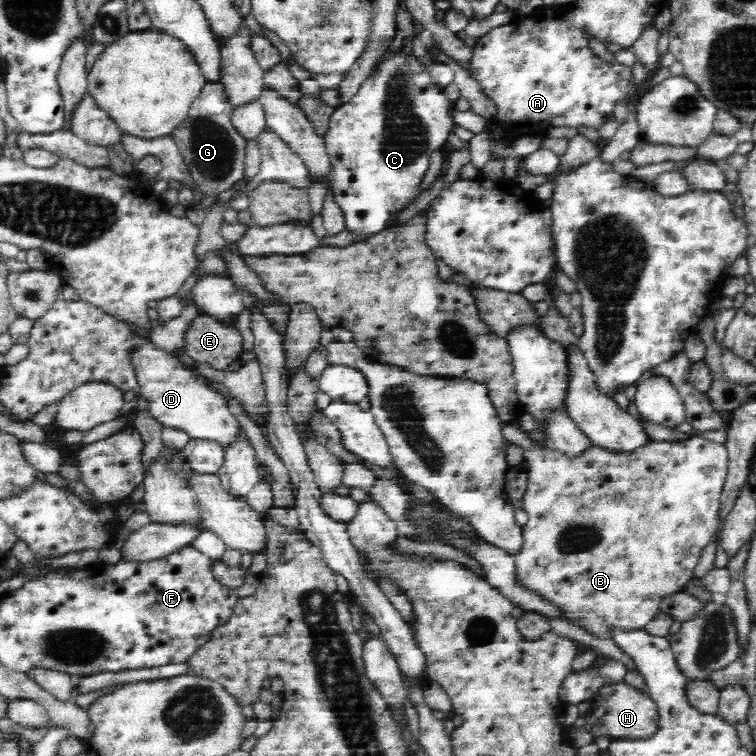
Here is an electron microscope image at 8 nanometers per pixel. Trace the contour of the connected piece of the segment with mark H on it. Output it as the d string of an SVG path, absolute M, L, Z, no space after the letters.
M624 682L604 685L598 689L591 701L591 709L585 713L583 729L598 738L608 736L626 742L646 739L658 730L658 714L656 703L646 692L640 691Z

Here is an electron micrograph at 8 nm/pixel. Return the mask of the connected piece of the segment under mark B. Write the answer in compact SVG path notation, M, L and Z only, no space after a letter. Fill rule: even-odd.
M511 423L504 424L502 435L507 442L516 444L523 450L523 458L526 464L528 475L527 489L523 495L522 509L528 515L528 521L523 526L523 543L520 552L515 554L516 576L519 582L526 588L531 588L540 596L545 596L554 604L561 606L567 620L574 624L572 618L581 618L580 628L600 638L612 638L612 630L636 630L644 628L656 614L659 613L658 604L662 596L674 594L684 590L685 584L693 577L693 572L699 564L699 558L703 548L712 541L712 534L718 528L720 511L720 497L727 477L727 466L729 456L723 444L714 444L704 439L700 434L688 436L683 441L650 441L644 444L637 451L631 453L612 453L606 449L592 445L588 450L582 452L579 457L566 457L564 453L550 446L540 446L533 441L526 433L514 427Z

